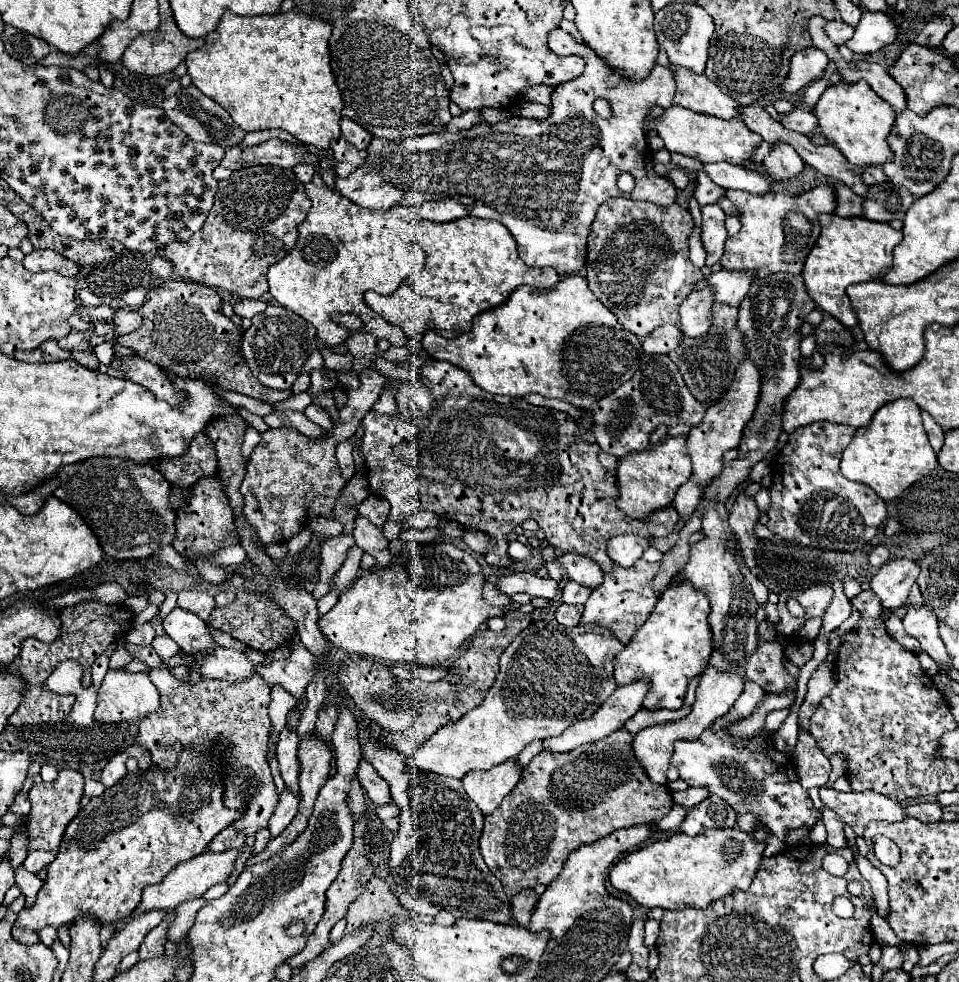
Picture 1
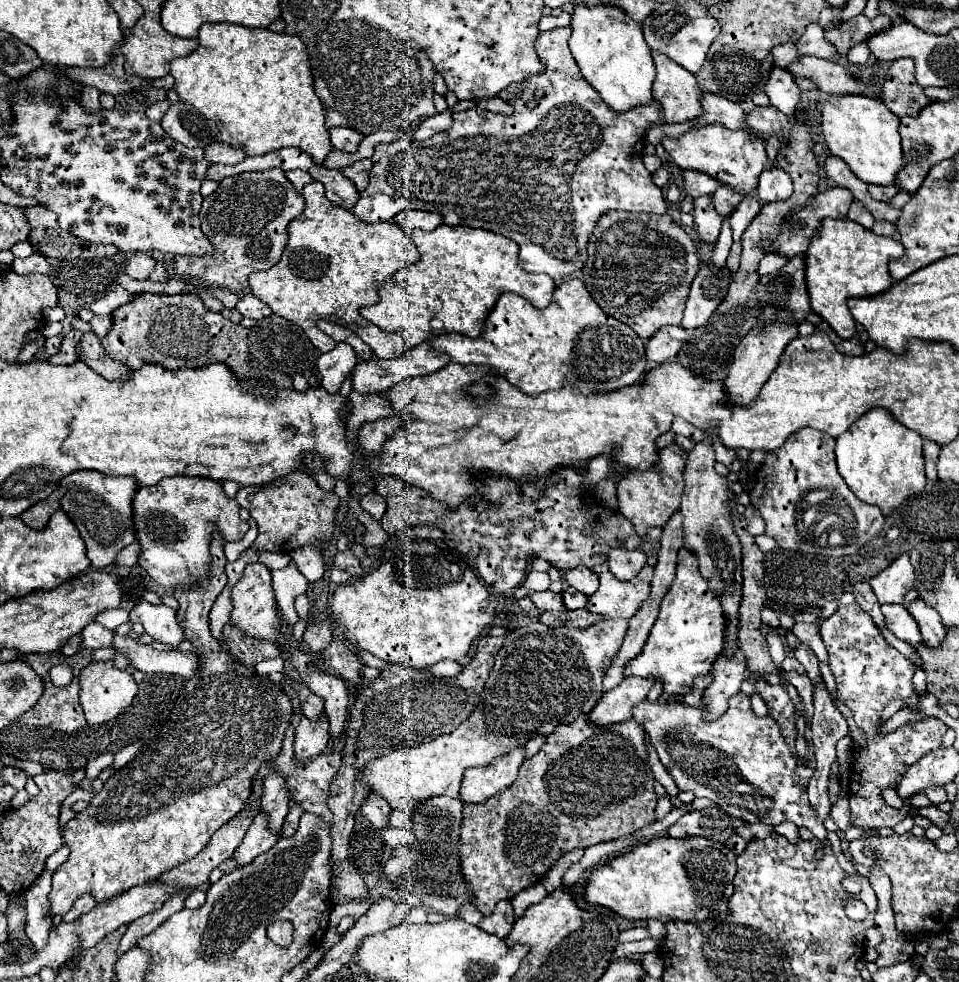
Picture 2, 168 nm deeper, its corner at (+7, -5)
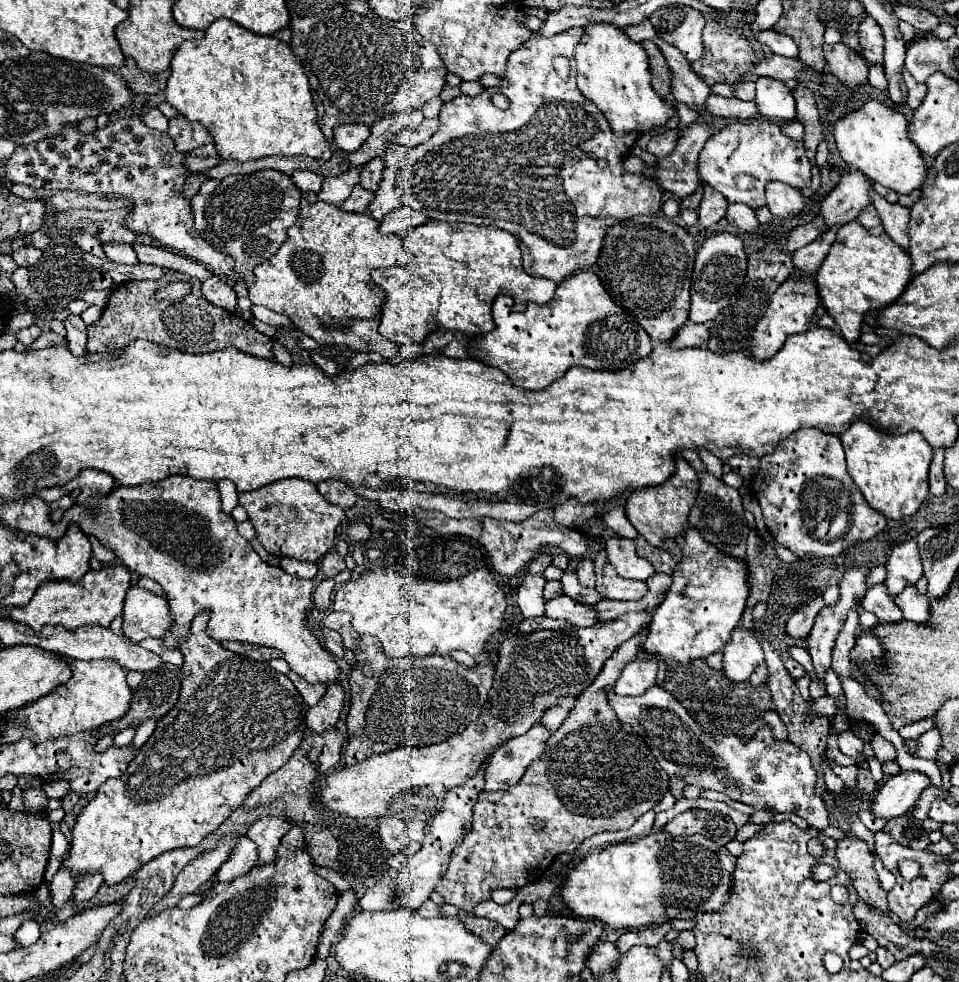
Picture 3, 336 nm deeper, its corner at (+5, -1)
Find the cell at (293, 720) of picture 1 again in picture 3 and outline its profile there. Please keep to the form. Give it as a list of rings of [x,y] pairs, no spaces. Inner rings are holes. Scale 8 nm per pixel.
[[[259,817],[251,827],[249,827],[249,839],[257,843],[257,865],[273,863],[277,847],[281,843],[281,837],[289,831],[289,823],[279,819],[279,817]]]

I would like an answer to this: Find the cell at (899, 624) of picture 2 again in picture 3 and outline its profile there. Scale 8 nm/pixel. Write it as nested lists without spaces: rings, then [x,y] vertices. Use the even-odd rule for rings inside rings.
[[[873,585],[867,595],[861,601],[861,607],[865,611],[871,611],[873,615],[877,615],[877,619],[881,623],[897,623],[903,619],[901,609],[895,605],[893,599],[889,599],[889,593],[885,591],[885,585]]]

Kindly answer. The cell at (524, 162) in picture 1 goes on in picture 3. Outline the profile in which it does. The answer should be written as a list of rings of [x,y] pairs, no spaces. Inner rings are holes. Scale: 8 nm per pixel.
[[[573,27],[549,39],[527,39],[509,55],[505,77],[497,87],[483,89],[477,97],[459,95],[443,103],[439,115],[441,125],[437,135],[427,143],[413,149],[387,149],[383,181],[375,191],[375,201],[369,205],[367,213],[381,221],[389,211],[407,205],[425,213],[429,219],[445,223],[463,221],[473,225],[495,225],[513,233],[531,251],[532,258],[522,261],[523,269],[529,275],[545,277],[555,283],[597,263],[605,231],[613,227],[613,223],[621,223],[635,215],[659,213],[663,197],[661,187],[645,175],[631,175],[623,169],[623,159],[635,145],[637,135],[629,133],[615,137],[603,113],[577,89],[573,49],[583,33],[581,27]],[[491,93],[503,93],[511,103],[509,109],[497,109],[491,103]],[[423,159],[425,167],[417,167]]]

